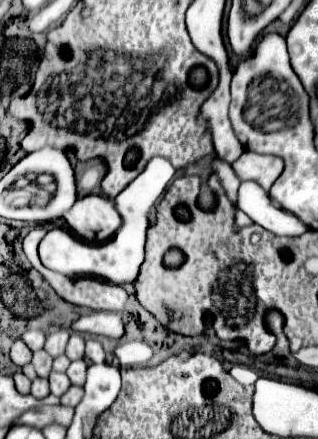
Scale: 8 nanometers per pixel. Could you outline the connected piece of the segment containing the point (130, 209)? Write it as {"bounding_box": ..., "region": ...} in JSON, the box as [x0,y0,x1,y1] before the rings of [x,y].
{"bounding_box":[39,158,175,284],"region":[[[153,158],[145,170],[120,192],[114,203],[117,212],[123,220],[123,224],[117,230],[117,234],[103,242],[103,244],[87,244],[79,238],[75,238],[71,232],[63,228],[53,228],[45,234],[45,238],[39,244],[39,258],[41,262],[65,276],[97,276],[113,284],[129,284],[139,276],[139,268],[145,260],[145,240],[149,230],[149,212],[169,186],[171,178],[175,174],[175,168],[165,158]]]}

